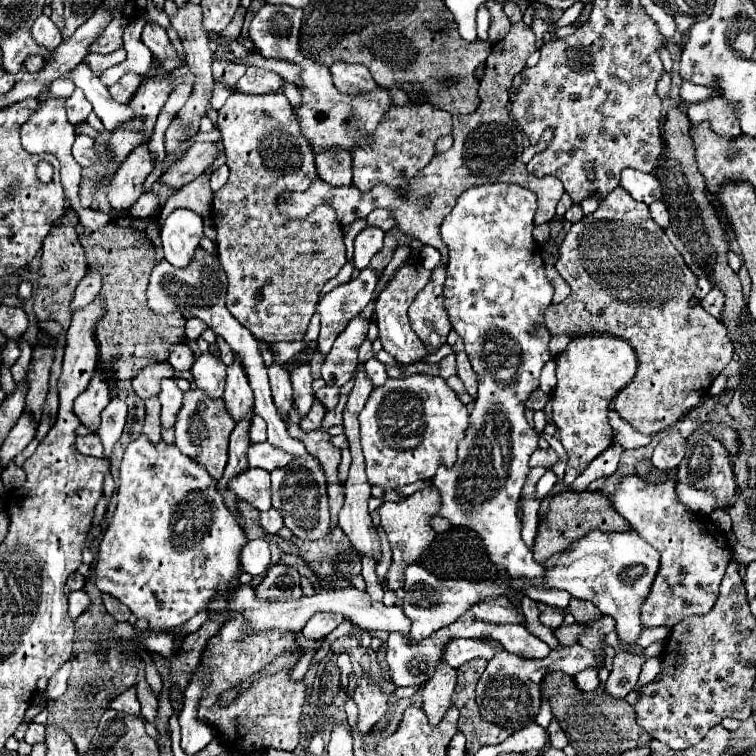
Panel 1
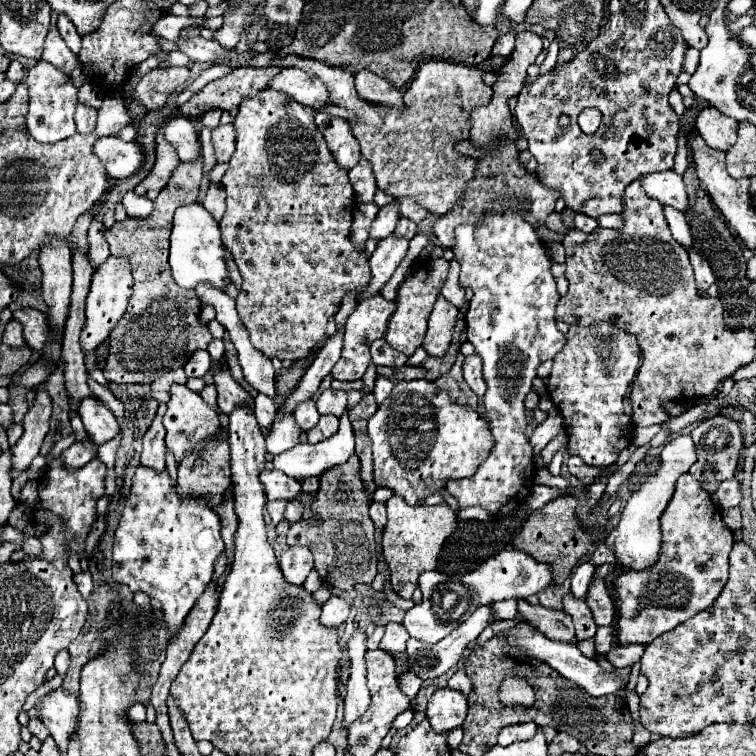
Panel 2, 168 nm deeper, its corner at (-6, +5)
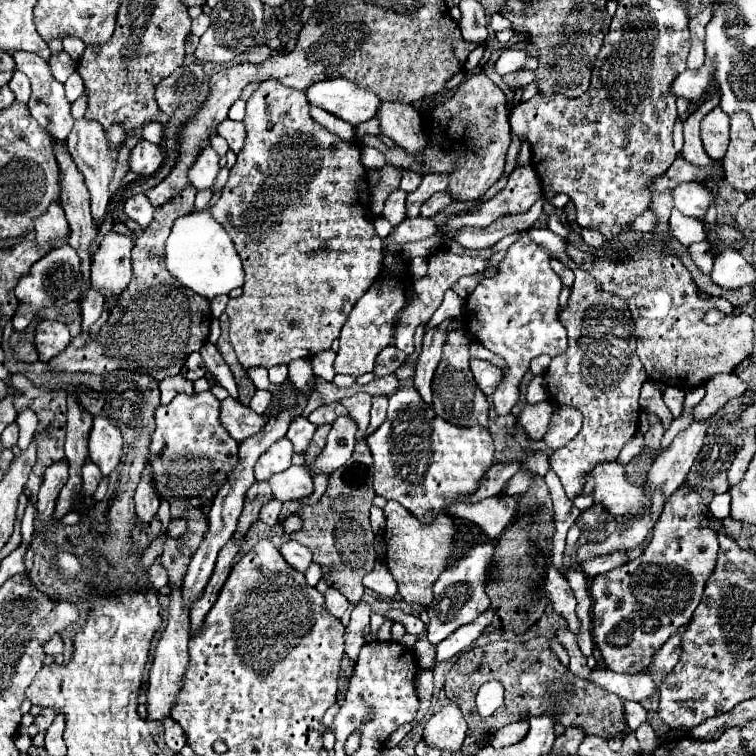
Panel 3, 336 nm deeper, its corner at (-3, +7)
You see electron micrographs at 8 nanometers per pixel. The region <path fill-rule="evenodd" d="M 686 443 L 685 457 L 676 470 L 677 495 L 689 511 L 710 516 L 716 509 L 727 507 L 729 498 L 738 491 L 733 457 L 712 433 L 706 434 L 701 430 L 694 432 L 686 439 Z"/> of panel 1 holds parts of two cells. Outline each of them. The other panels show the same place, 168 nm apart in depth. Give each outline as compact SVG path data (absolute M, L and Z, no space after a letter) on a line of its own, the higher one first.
M701 430L694 432L686 439L686 443L688 445L686 445L685 457L676 470L677 482L712 492L718 500L719 508L727 507L729 498L738 491L733 471L733 457L712 433L706 434Z
M677 482L677 495L686 509L694 513L710 516L719 508L716 496L704 489L696 489L690 485Z

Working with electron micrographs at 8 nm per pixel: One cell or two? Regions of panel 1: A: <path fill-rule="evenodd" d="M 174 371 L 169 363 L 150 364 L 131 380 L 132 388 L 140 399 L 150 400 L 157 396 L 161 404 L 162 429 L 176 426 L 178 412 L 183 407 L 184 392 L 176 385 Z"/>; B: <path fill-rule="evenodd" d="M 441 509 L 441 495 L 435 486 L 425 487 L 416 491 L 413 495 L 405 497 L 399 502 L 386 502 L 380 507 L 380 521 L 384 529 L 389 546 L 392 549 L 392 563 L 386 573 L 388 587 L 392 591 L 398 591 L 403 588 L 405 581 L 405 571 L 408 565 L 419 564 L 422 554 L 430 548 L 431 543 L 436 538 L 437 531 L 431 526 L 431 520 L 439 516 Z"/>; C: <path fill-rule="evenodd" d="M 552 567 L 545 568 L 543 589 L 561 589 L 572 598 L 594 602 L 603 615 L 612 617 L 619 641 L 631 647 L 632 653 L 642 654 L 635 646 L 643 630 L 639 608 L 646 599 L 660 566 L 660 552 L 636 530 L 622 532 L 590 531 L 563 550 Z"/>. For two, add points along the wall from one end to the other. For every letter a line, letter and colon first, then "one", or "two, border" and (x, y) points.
A: two, border (172, 378), (167, 377), (160, 382), (160, 390), (157, 395)
B: one
C: one

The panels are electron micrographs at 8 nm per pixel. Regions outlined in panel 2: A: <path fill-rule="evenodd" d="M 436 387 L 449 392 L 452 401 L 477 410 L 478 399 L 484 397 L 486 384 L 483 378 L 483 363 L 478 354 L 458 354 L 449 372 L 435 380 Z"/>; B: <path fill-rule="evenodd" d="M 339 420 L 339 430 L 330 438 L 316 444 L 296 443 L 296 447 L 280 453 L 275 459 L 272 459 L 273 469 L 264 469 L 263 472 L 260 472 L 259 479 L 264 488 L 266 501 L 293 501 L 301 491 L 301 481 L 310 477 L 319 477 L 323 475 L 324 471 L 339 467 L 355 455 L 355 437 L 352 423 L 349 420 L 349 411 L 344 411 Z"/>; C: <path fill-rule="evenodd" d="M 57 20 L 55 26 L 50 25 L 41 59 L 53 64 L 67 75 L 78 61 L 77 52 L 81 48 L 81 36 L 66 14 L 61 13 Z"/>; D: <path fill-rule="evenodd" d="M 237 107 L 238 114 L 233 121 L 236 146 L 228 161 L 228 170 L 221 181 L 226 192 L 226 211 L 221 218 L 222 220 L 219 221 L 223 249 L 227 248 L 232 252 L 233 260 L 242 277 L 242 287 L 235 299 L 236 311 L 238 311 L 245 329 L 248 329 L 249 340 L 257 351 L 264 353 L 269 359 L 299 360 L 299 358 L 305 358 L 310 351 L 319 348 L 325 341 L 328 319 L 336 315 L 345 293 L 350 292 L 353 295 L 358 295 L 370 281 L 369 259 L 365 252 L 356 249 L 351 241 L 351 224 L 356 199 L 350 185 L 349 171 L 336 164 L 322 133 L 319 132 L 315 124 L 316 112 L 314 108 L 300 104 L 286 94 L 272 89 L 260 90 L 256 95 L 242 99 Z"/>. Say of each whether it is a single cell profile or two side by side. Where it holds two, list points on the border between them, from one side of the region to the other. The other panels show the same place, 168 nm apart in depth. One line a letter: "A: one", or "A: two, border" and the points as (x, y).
A: two, border (465, 356), (461, 363), (462, 377), (478, 398)
B: two, border (273, 469), (279, 469), (300, 481)
C: two, border (55, 25), (65, 45), (76, 54)
D: one

